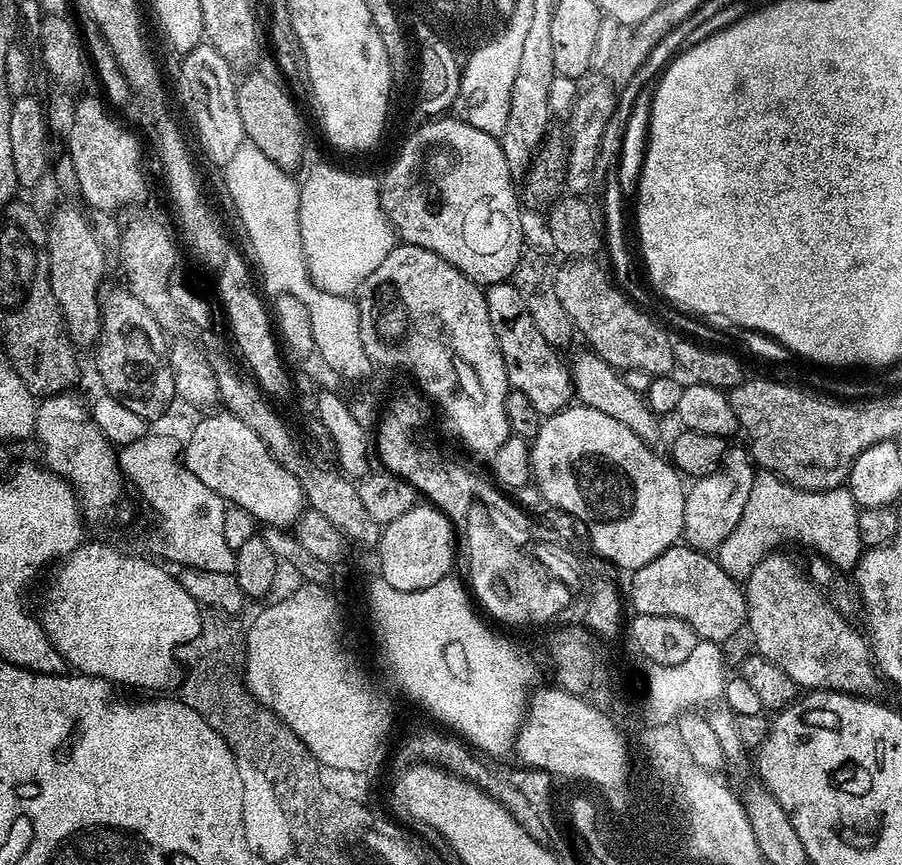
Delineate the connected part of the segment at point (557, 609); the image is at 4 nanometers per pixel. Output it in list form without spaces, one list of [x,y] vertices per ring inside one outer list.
[[[474,512],[470,522],[474,582],[469,587],[479,607],[494,619],[510,626],[534,626],[552,619],[555,621],[574,599],[573,591],[556,579],[540,578],[540,565],[536,563],[530,566],[531,561],[526,562],[525,556],[520,558],[502,542],[492,544],[494,538],[480,512]]]

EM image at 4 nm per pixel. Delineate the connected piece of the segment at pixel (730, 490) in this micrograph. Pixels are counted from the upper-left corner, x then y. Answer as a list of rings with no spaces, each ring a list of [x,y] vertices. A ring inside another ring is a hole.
[[[729,447],[720,468],[714,470],[714,474],[699,477],[693,483],[696,485],[687,489],[684,497],[683,539],[696,549],[719,549],[720,544],[726,542],[726,538],[730,538],[730,534],[738,526],[757,475],[749,449]]]

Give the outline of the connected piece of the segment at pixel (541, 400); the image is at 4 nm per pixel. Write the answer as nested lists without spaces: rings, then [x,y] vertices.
[[[505,282],[487,285],[484,297],[486,310],[490,310],[490,326],[494,326],[494,334],[502,350],[509,385],[515,391],[526,394],[541,417],[547,418],[569,407],[574,400],[569,365],[560,361],[561,353],[552,348],[550,342],[542,338],[538,326],[534,326],[534,318],[530,318],[530,310],[526,310],[522,294],[518,294],[511,282]]]

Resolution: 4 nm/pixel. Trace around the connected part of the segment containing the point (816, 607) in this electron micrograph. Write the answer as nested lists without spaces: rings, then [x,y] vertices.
[[[780,550],[766,554],[756,565],[752,567],[752,572],[746,577],[746,595],[748,604],[748,616],[746,628],[752,631],[752,640],[756,643],[755,651],[761,656],[765,656],[770,662],[778,665],[786,674],[790,674],[790,678],[796,685],[804,690],[823,690],[825,692],[845,692],[851,696],[863,696],[865,698],[876,698],[880,694],[881,679],[878,677],[878,669],[872,659],[872,650],[863,631],[858,632],[854,625],[848,624],[849,617],[843,612],[839,612],[832,604],[831,599],[821,589],[817,588],[807,575],[791,560],[788,556],[783,556]]]

